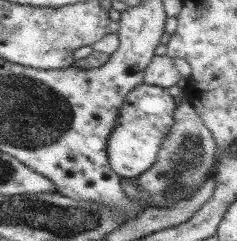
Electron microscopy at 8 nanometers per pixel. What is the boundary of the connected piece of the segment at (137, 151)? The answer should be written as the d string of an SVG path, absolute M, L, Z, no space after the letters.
M141 83L129 91L107 138L107 163L118 176L137 177L155 163L159 143L173 125L174 109L173 98L166 88Z

